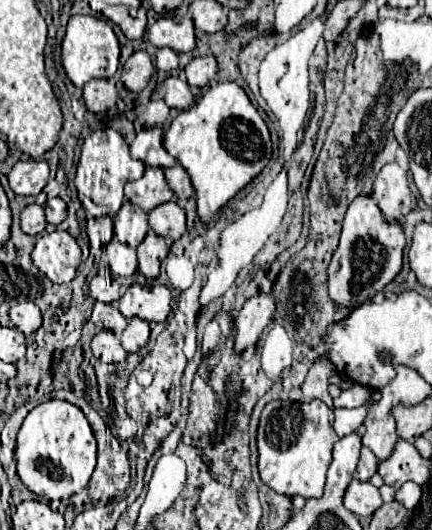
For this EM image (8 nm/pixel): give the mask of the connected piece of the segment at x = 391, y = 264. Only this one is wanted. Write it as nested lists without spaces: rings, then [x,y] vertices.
[[[356,196],[354,202],[348,206],[344,222],[342,222],[342,236],[340,246],[334,252],[334,258],[328,268],[328,288],[330,298],[336,304],[344,304],[348,308],[358,306],[362,300],[368,298],[368,286],[382,290],[388,282],[402,268],[402,250],[404,250],[404,230],[400,222],[388,222],[382,216],[382,210],[368,196]]]

